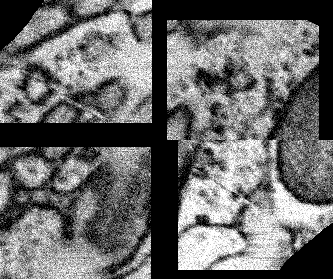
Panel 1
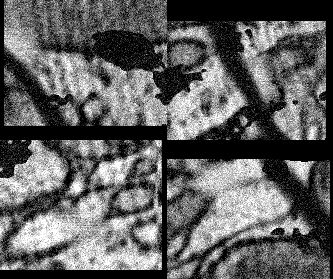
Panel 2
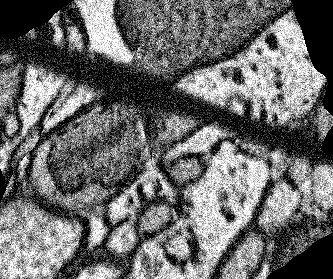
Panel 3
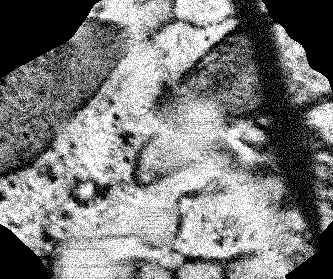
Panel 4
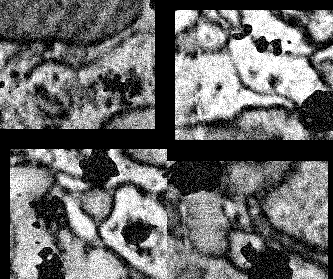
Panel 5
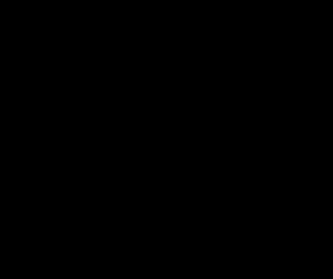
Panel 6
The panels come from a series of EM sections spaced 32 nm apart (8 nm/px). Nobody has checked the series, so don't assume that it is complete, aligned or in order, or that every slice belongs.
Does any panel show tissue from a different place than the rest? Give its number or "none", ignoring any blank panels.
none

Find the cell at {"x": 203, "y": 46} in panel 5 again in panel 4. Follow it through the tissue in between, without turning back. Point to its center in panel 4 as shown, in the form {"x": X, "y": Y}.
{"x": 158, "y": 9}

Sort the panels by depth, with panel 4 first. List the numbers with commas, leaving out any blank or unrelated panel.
4, 3, 2, 1, 5

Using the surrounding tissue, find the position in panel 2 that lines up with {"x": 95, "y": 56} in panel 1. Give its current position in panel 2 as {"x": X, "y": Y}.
{"x": 206, "y": 91}

